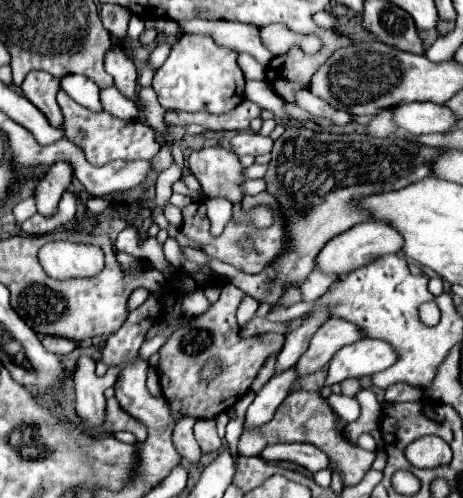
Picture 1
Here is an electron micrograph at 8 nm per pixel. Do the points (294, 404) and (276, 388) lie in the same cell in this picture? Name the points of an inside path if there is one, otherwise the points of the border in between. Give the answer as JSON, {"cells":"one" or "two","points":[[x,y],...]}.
{"cells":"two","points":[[245,429],[252,429],[269,422],[291,391]]}

